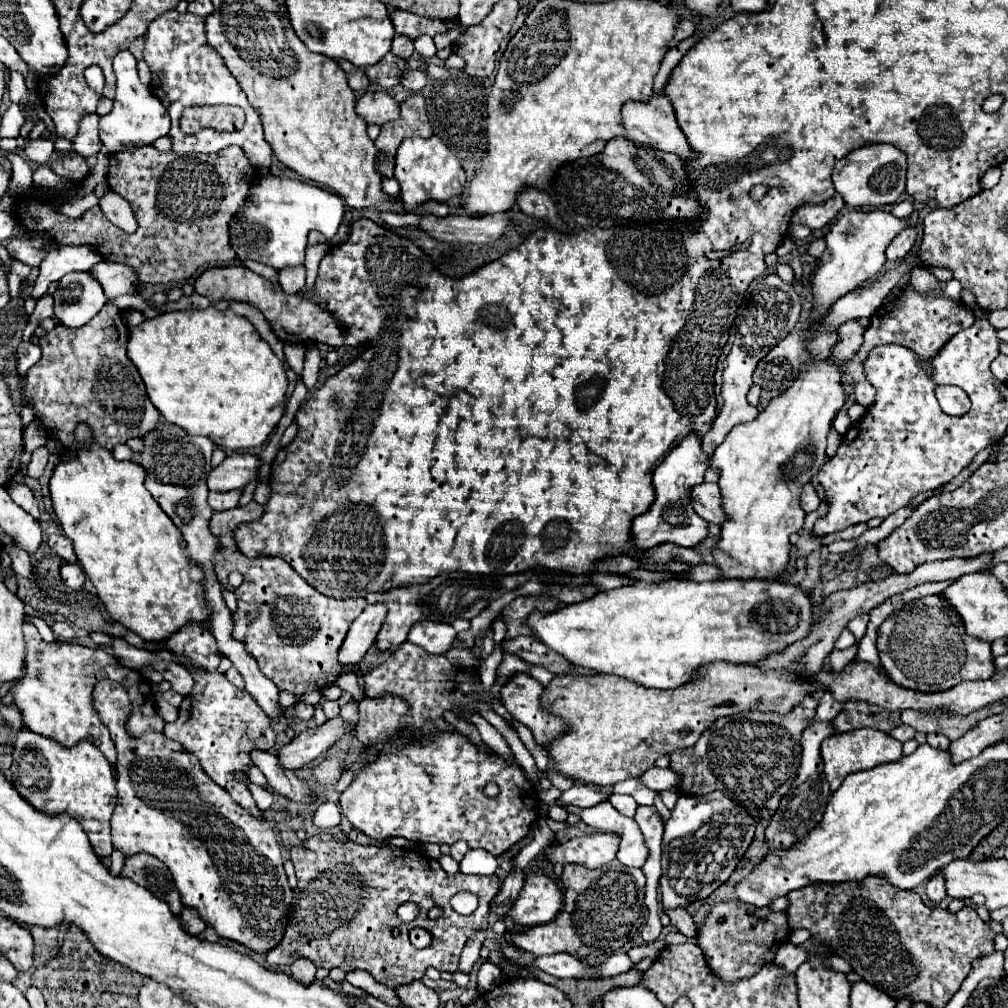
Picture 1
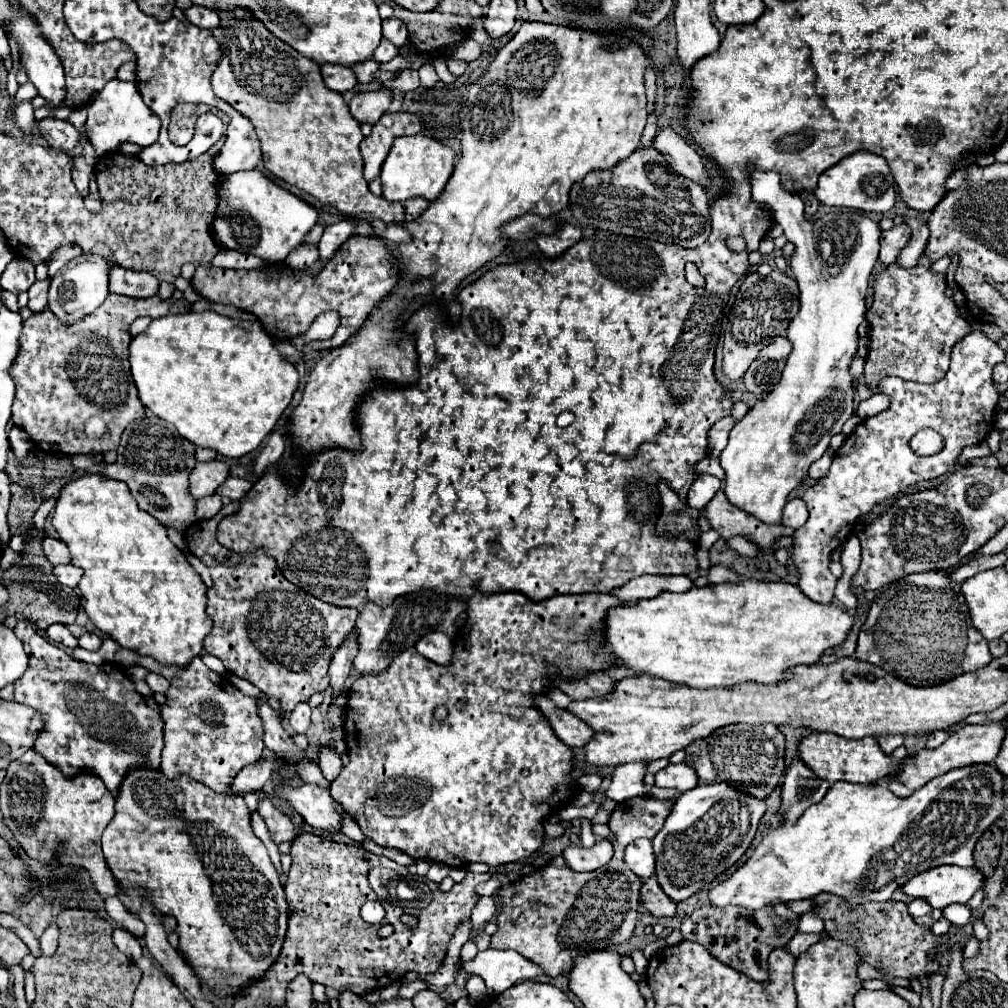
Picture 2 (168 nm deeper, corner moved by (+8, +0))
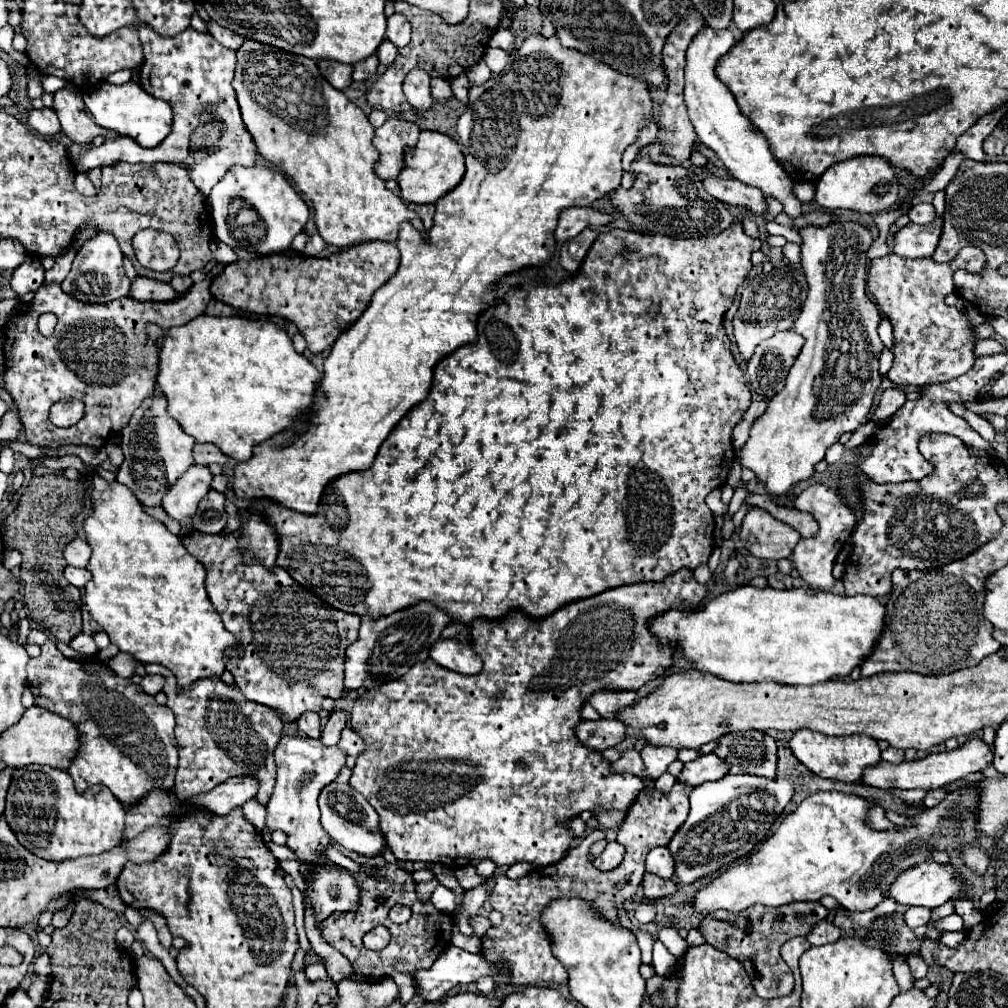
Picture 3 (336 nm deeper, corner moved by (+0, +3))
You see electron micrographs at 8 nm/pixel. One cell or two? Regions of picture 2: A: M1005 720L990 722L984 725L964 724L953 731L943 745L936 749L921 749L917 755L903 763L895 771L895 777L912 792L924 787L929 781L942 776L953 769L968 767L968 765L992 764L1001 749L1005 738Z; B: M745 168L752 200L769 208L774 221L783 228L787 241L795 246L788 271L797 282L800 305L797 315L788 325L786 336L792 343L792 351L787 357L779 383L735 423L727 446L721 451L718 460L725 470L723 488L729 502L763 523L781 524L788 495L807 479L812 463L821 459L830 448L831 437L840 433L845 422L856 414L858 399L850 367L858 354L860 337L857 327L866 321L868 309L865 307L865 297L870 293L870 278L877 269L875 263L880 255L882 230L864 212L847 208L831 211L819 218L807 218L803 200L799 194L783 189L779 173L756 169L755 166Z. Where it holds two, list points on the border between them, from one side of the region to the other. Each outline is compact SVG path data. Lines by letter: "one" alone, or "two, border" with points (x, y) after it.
A: one
B: one

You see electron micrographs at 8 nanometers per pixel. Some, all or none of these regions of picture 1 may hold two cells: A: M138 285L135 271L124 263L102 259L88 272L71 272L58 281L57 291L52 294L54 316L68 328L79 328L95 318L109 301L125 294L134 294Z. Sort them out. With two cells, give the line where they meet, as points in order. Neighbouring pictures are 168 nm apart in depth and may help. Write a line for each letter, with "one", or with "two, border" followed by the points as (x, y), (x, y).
A: two, border (87, 272), (96, 280), (108, 301)

